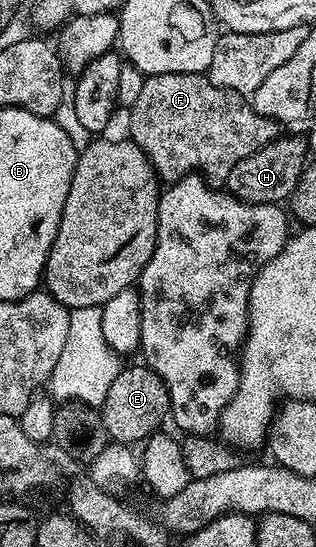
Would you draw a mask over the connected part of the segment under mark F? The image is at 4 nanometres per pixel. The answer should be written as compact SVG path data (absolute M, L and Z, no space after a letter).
M165 74L144 77L141 93L129 108L129 114L131 119L128 120L127 126L131 129L130 141L136 142L142 148L147 159L151 161L151 167L167 184L184 178L186 174L199 168L195 166L203 166L202 173L208 179L226 179L231 166L237 164L237 160L245 160L245 156L253 156L253 152L265 148L265 144L274 141L281 134L280 123L257 113L246 97L217 88L203 74Z

